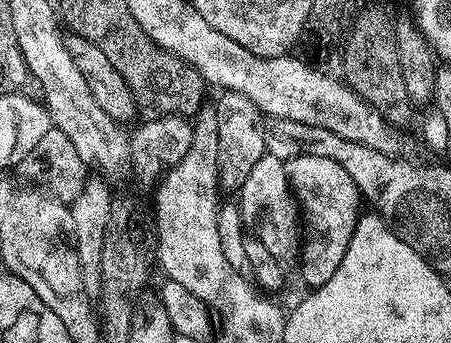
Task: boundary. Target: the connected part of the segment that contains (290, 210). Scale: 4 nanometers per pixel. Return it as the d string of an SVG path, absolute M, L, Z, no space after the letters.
M265 154L258 158L254 170L246 177L246 182L238 189L238 203L240 217L244 219L245 229L278 258L278 262L285 266L291 265L300 254L302 243L302 217L298 211L296 197L292 195L292 187L286 178L284 161L277 156Z

